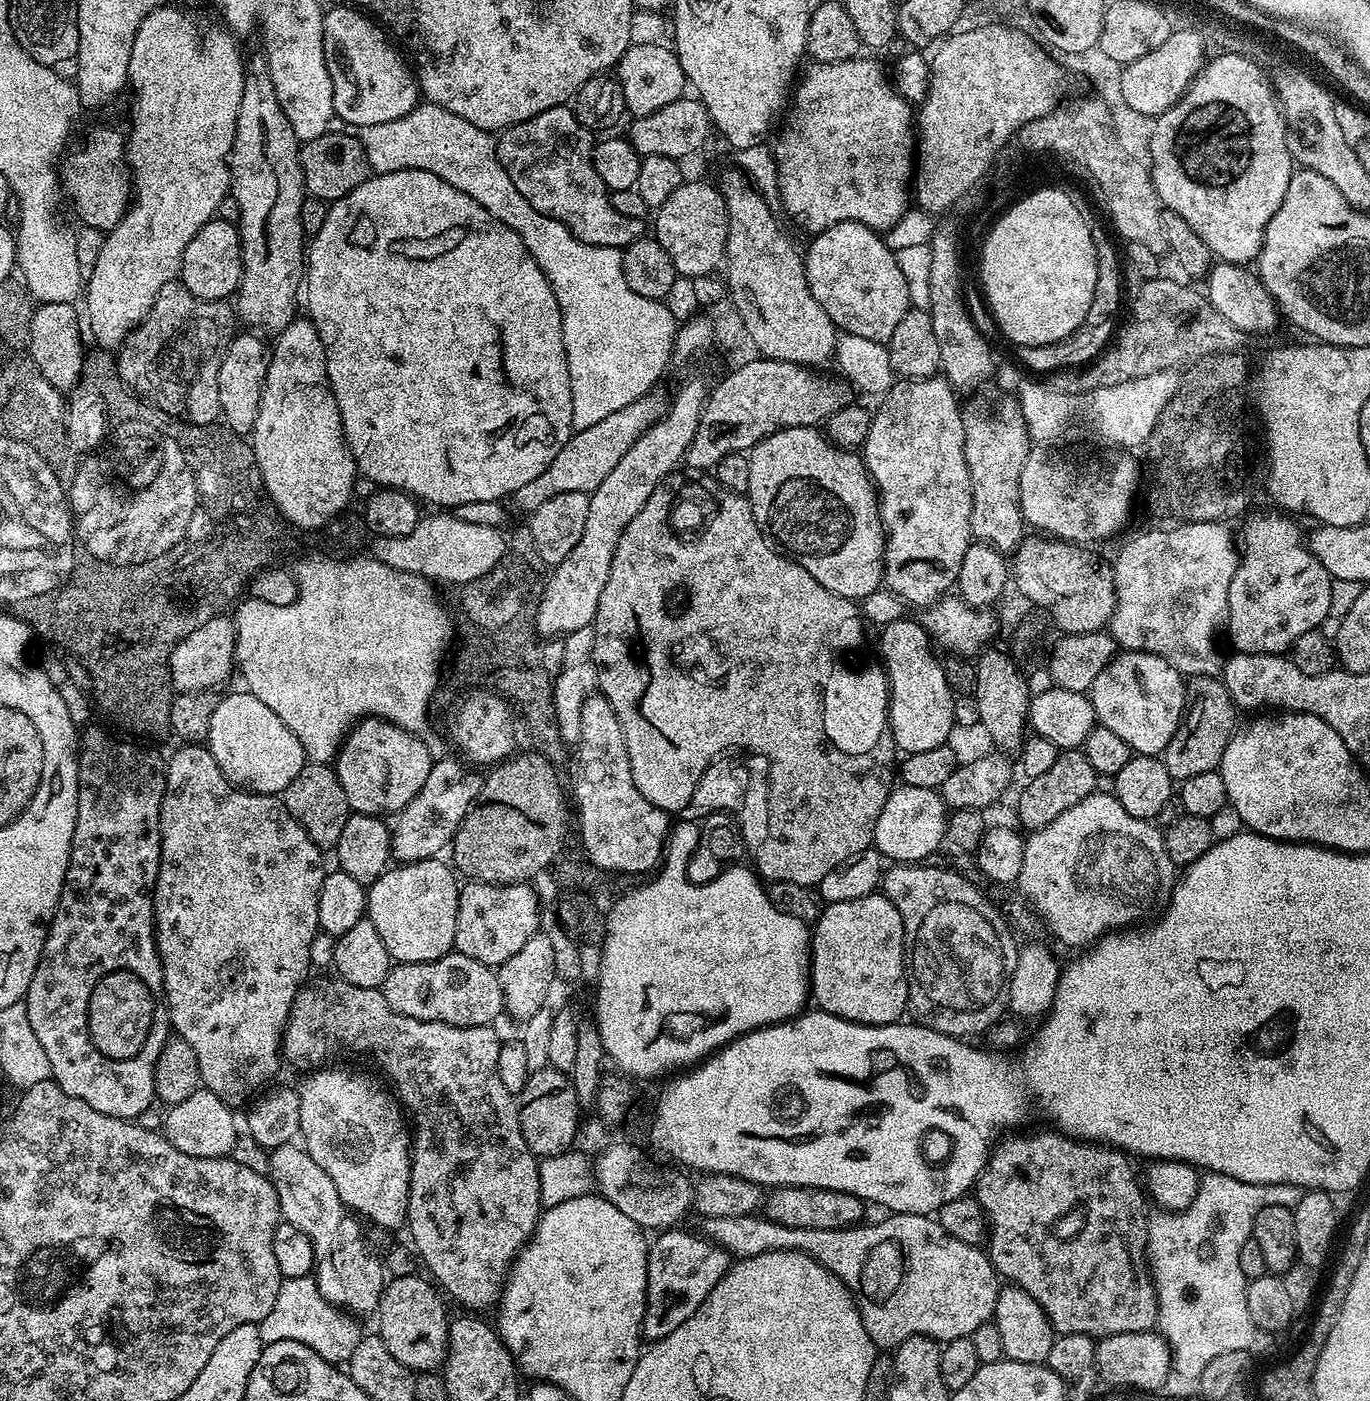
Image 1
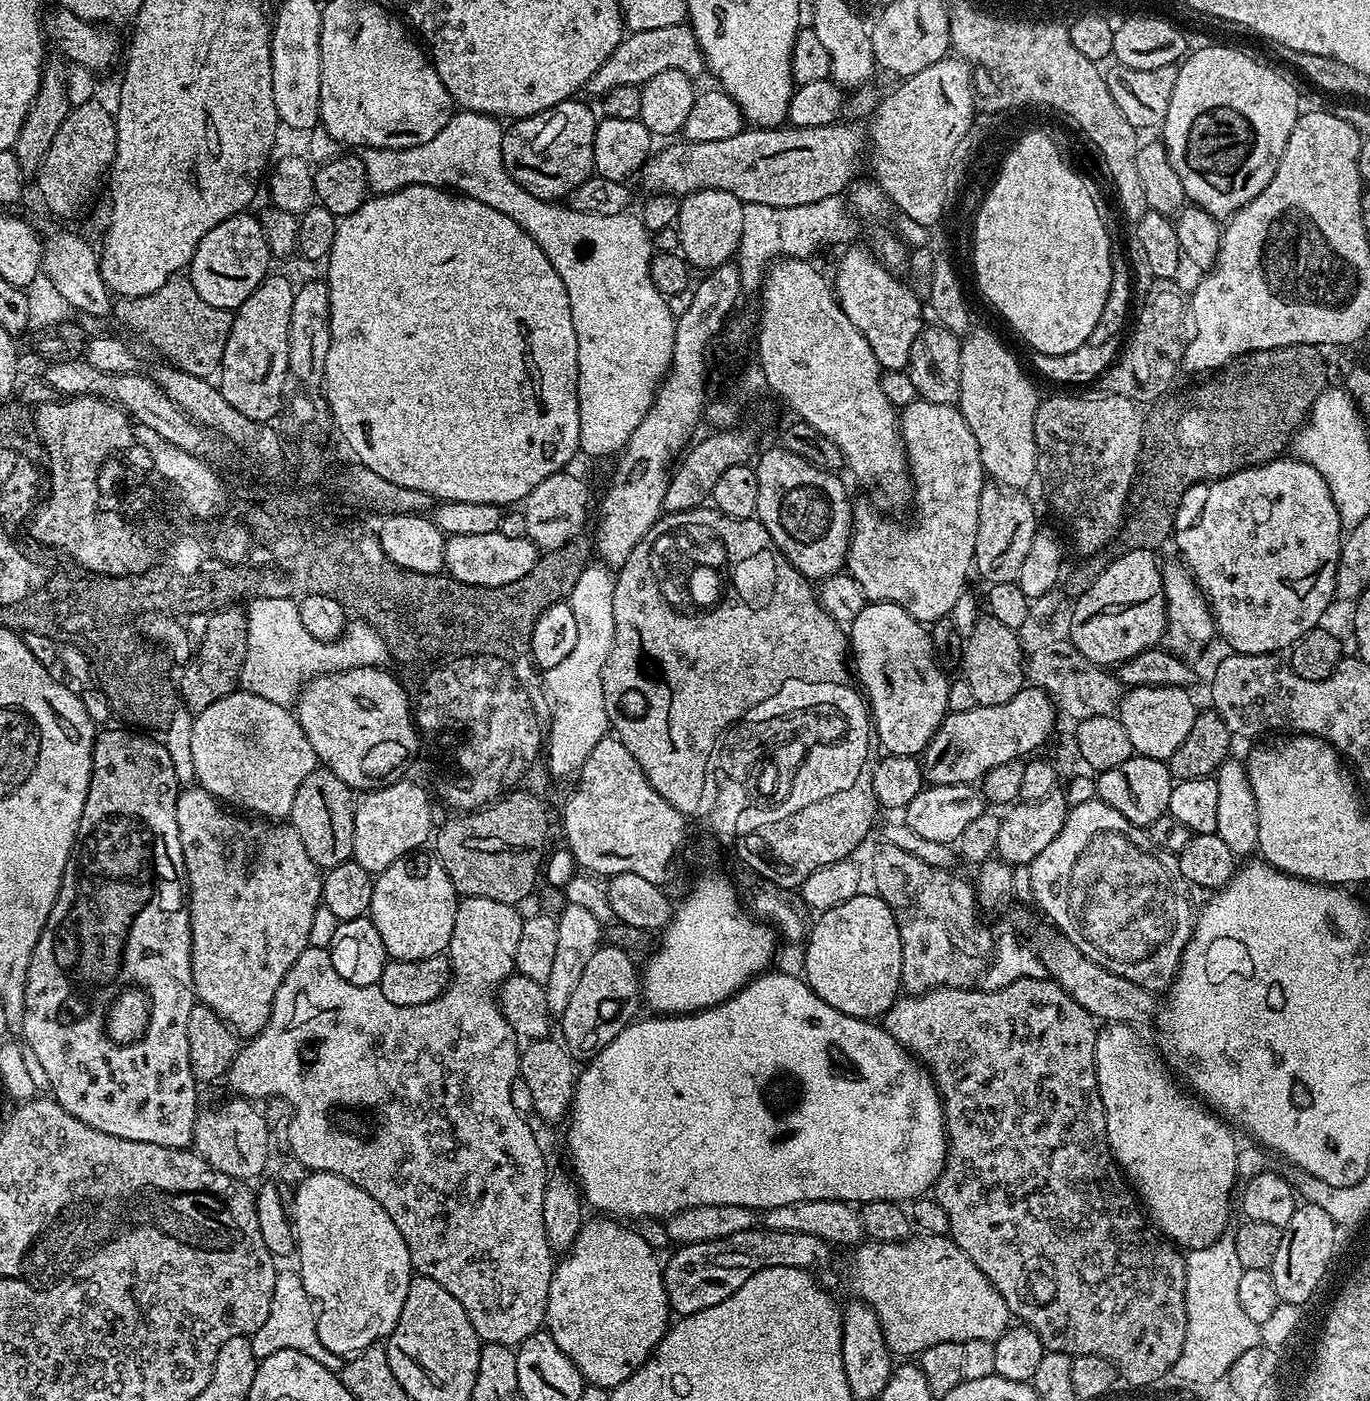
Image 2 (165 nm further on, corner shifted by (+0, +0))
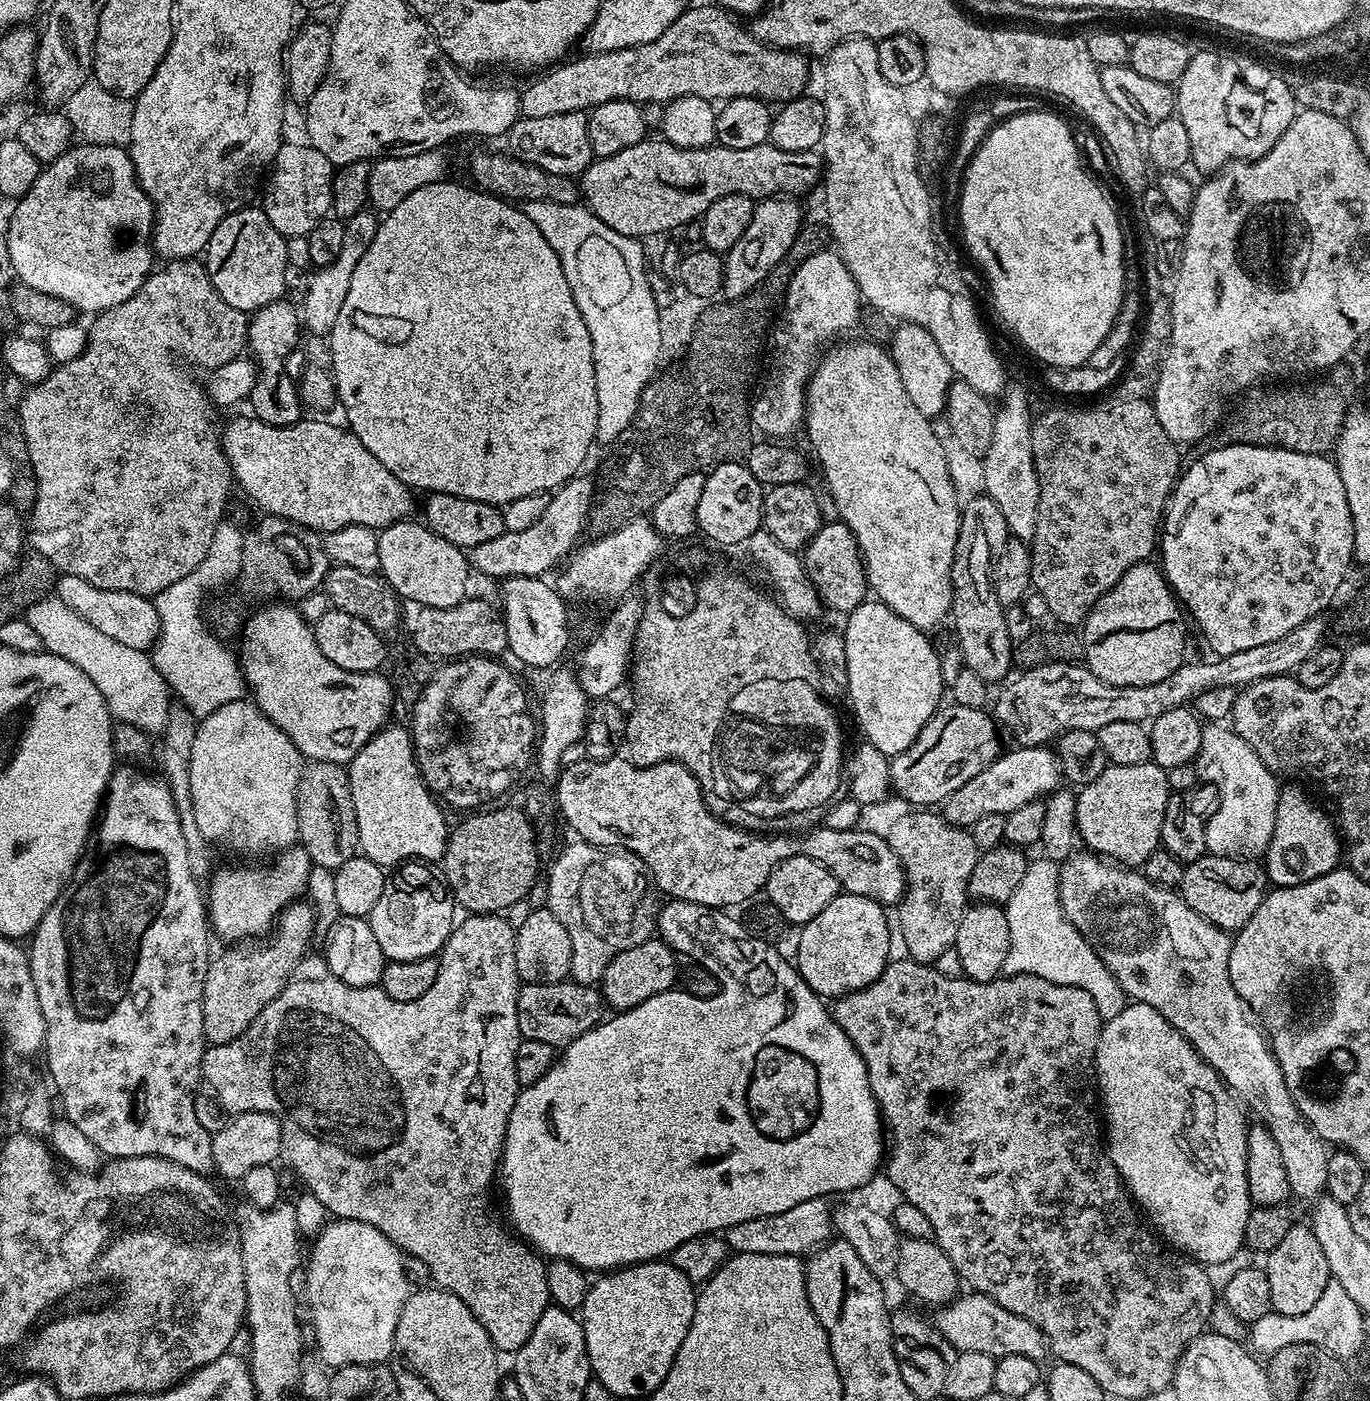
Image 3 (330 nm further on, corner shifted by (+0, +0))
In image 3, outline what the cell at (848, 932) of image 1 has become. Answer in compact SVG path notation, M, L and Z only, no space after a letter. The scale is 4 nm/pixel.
M841 891L840 895L835 896L826 907L811 920L810 923L803 925L799 929L800 941L796 944L796 956L794 955L794 963L796 968L800 971L800 976L806 981L810 987L816 991L817 996L821 998L839 998L845 996L848 992L857 992L862 990L866 986L870 986L870 982L874 982L882 974L882 970L890 963L890 957L893 955L892 952L892 936L894 940L894 932L888 929L888 916L886 913L885 905L874 902L870 898L862 898L858 894L850 894L846 891Z

